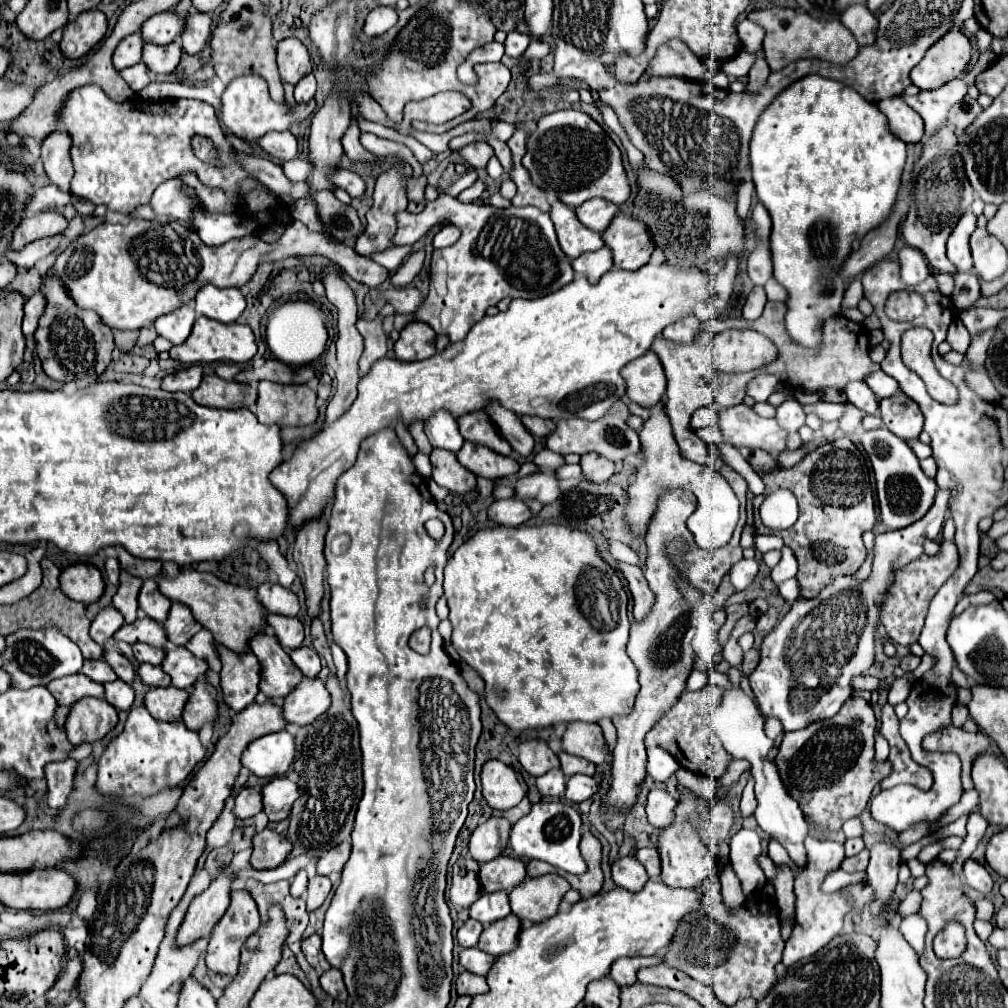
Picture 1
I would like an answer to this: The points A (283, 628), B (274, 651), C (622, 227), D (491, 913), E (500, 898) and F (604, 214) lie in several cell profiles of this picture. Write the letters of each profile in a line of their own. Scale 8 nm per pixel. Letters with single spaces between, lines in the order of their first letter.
A
B
C
D E
F

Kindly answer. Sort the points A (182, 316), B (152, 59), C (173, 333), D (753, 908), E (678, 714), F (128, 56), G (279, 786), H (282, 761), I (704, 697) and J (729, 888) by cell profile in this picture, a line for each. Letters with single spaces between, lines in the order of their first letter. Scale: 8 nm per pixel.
A C
B
D
E I
F
G
H
J

